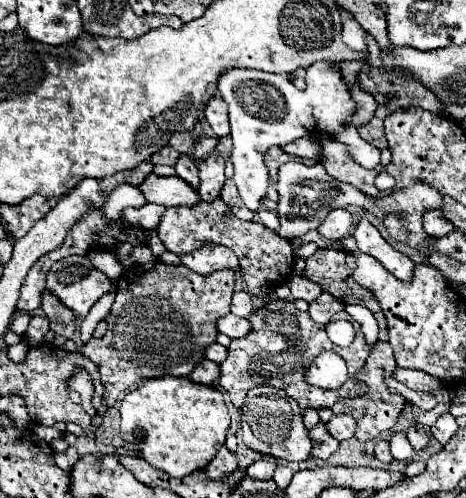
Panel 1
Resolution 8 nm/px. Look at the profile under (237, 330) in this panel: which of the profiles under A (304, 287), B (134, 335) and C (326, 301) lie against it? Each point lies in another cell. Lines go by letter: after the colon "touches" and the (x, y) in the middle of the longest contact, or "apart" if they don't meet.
A: apart
B: touches (218, 319)
C: apart

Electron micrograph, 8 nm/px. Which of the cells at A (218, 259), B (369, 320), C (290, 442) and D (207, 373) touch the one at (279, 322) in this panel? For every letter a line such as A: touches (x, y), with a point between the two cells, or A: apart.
A: apart
B: touches (363, 335)
C: touches (274, 386)
D: touches (219, 373)

